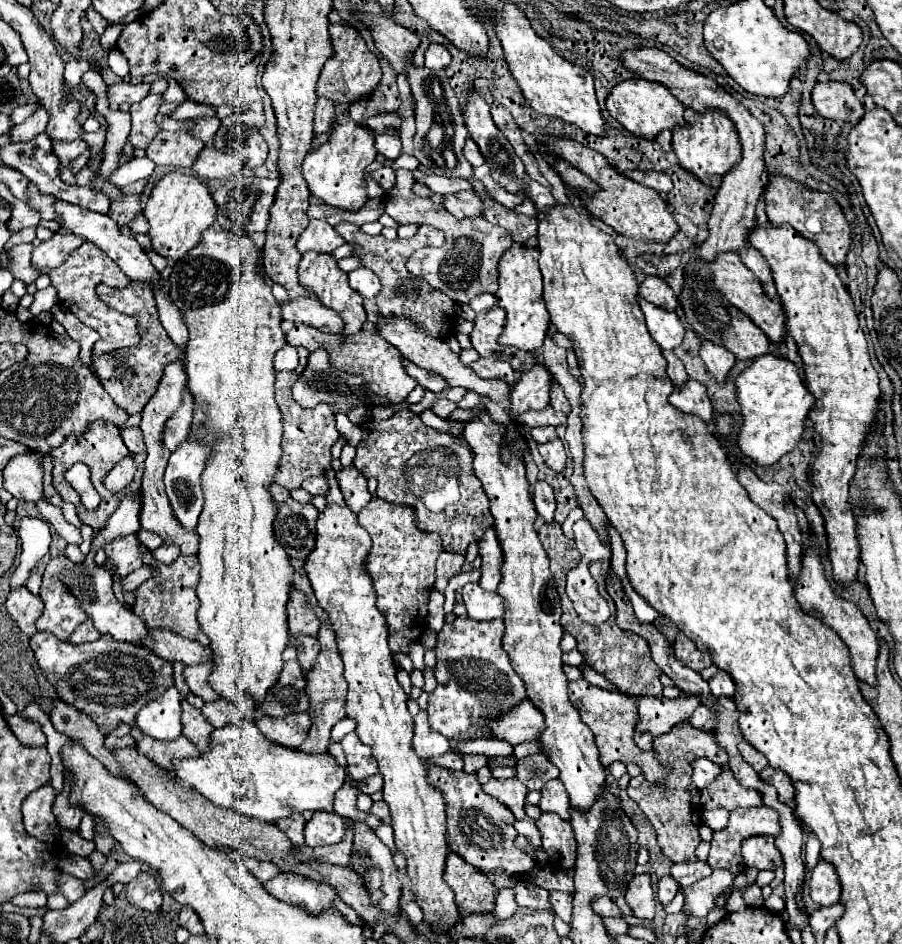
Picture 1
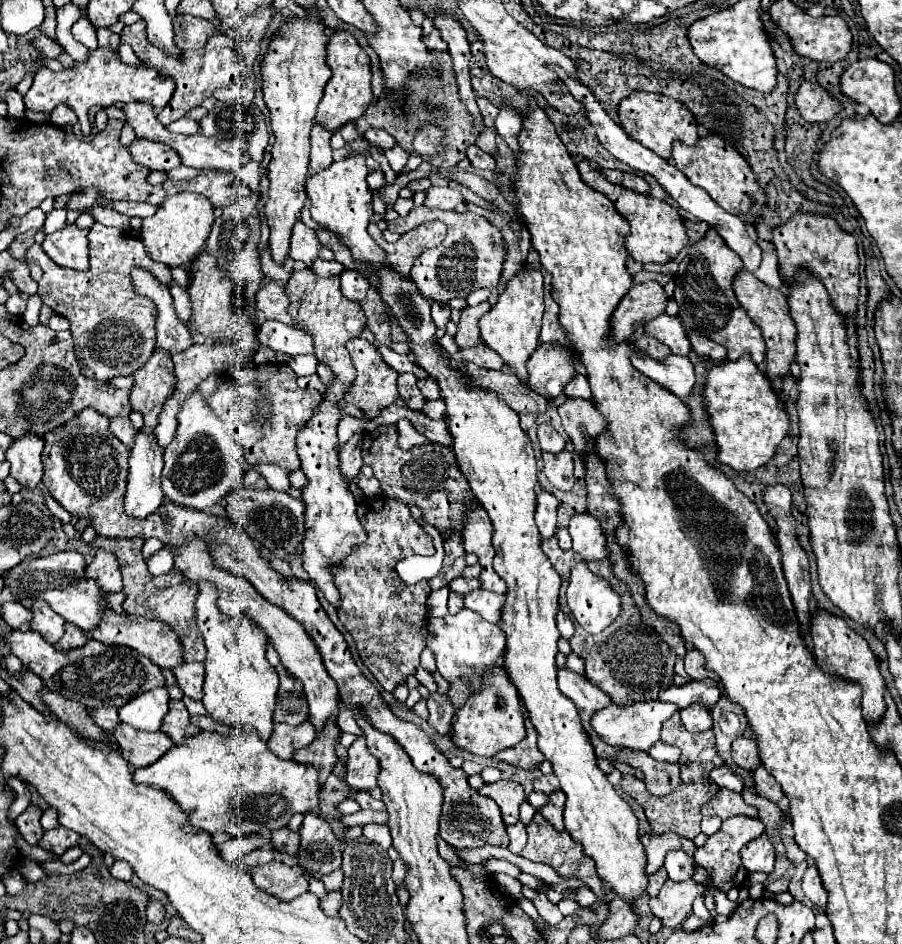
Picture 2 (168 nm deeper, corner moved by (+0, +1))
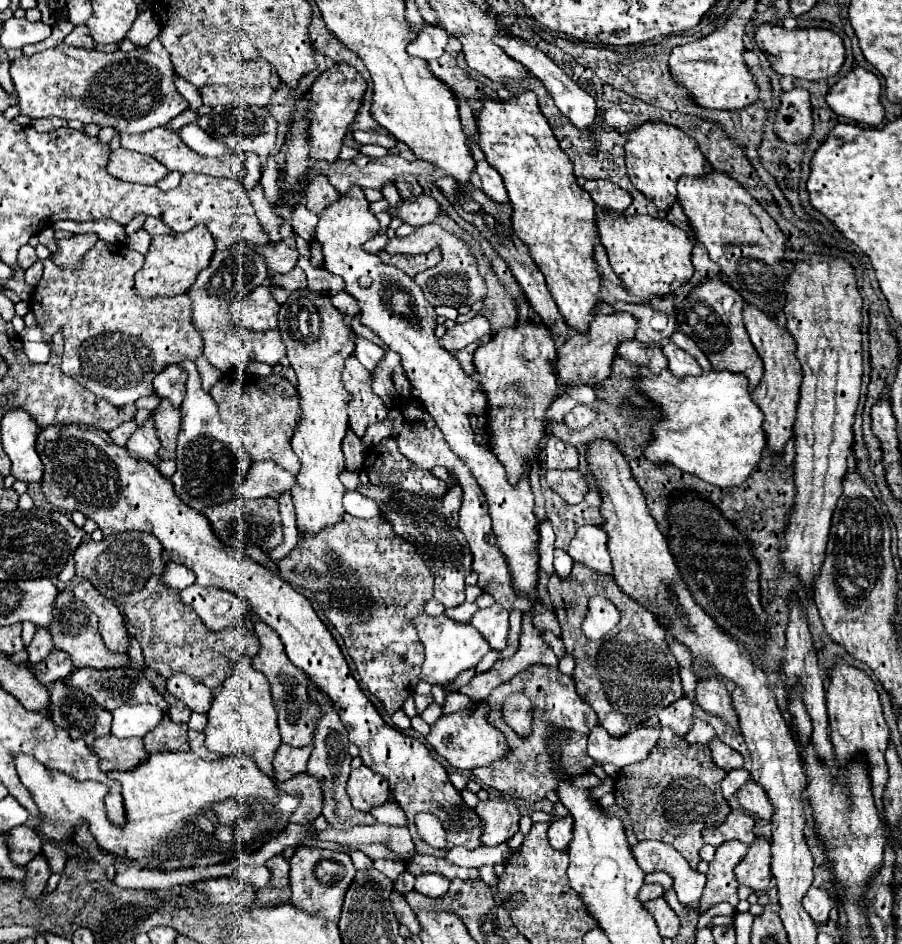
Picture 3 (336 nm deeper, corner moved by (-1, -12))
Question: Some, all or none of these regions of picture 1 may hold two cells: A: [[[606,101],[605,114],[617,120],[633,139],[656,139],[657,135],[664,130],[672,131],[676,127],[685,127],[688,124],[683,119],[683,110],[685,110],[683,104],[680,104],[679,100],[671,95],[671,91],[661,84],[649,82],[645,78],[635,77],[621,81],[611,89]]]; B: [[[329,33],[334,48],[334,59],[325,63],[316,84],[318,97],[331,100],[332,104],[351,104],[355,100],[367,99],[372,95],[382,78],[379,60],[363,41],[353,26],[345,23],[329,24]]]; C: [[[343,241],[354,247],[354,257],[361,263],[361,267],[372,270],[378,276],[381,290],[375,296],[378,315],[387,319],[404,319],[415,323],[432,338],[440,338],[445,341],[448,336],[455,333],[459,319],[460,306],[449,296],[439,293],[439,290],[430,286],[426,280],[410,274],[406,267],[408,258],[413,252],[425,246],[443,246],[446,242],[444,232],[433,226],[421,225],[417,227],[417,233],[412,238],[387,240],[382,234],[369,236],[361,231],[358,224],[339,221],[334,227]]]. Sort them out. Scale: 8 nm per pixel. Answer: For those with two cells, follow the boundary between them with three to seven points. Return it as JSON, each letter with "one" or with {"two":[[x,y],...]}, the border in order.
{"A":"one","B":"one","C":"one"}

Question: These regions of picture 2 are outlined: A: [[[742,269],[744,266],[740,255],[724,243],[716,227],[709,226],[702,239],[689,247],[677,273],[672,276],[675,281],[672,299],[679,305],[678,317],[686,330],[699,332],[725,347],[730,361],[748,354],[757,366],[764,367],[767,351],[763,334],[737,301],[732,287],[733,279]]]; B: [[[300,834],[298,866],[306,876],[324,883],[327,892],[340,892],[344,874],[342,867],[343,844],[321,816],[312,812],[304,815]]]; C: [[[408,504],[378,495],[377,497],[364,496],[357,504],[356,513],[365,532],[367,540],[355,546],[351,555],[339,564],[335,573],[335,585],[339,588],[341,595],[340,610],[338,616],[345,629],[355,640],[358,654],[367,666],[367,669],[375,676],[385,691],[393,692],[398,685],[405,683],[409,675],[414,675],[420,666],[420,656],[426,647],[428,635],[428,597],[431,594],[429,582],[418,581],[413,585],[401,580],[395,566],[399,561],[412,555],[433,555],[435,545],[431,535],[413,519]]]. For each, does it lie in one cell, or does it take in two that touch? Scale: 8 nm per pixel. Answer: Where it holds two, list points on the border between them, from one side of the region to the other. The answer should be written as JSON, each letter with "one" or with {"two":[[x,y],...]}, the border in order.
{"A":"one","B":{"two":[[303,869],[323,874],[327,874],[337,868],[339,869]]},"C":"one"}

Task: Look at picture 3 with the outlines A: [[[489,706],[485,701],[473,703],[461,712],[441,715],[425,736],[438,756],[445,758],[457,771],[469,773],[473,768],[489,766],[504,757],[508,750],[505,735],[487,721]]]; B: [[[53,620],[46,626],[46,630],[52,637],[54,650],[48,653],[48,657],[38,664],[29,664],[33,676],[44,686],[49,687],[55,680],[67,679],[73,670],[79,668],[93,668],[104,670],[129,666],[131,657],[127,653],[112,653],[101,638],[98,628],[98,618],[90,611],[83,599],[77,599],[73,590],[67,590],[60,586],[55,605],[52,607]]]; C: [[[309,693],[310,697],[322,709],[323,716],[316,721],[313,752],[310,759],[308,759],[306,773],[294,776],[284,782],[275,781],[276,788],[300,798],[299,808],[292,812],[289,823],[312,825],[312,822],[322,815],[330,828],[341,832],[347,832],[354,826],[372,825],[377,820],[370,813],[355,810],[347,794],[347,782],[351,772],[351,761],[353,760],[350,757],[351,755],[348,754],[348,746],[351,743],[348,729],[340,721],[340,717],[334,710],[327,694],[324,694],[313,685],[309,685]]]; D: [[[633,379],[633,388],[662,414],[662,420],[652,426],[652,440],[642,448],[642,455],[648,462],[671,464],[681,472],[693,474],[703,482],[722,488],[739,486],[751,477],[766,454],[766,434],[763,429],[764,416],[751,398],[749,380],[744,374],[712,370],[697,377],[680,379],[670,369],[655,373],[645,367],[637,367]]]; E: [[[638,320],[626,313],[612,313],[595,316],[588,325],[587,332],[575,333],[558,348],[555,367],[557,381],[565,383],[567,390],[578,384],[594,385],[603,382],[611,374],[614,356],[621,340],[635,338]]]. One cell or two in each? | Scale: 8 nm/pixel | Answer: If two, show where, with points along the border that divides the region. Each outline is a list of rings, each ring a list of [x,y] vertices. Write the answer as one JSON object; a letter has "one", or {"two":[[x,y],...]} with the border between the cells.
{"A":"one","B":{"two":[[55,649],[64,651],[75,668]]},"C":{"two":[[306,773],[312,775],[321,785],[321,814]]},"D":"one","E":"one"}

